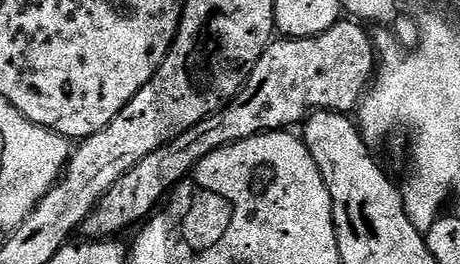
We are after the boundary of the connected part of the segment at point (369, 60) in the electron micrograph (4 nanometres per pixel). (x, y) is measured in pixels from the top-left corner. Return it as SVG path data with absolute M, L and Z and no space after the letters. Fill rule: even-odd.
M341 18L337 24L330 26L330 30L317 36L297 40L273 39L272 43L268 45L268 49L252 65L252 72L248 76L248 80L240 87L233 100L228 101L224 107L219 108L214 114L210 114L202 122L198 122L187 128L182 134L178 134L178 138L158 146L158 150L154 150L154 154L146 154L146 158L142 158L142 162L138 162L138 166L134 166L126 174L122 174L122 178L118 178L118 182L114 182L114 186L110 186L110 190L96 205L96 209L86 218L82 229L83 235L90 240L111 240L124 234L120 232L126 231L127 228L135 229L141 222L147 221L172 189L181 180L187 180L188 175L198 166L198 162L202 162L202 158L206 158L214 150L237 144L251 136L259 136L261 132L283 132L291 129L293 127L291 124L303 125L304 121L313 116L315 112L355 113L359 109L360 101L364 99L364 93L368 91L375 77L378 67L378 53L373 37L370 32L368 36L368 32L364 28L367 27L355 19Z

